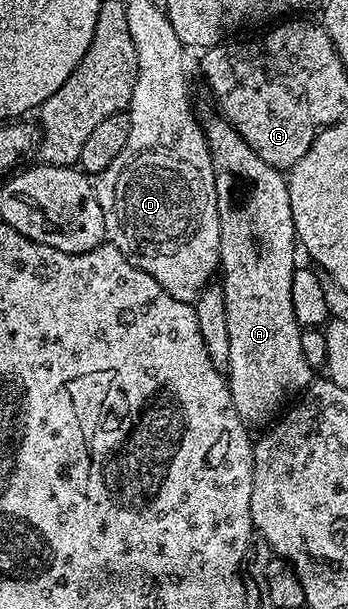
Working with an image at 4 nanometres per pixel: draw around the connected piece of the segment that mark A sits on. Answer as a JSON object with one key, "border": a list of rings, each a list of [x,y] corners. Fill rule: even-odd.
{"border":[[[209,102],[207,103],[208,104],[197,104],[196,118],[198,122],[201,123],[202,131],[208,141],[210,160],[212,161],[214,180],[216,181],[216,205],[218,206],[218,216],[220,217],[220,257],[222,258],[220,264],[220,286],[224,289],[224,305],[228,313],[228,382],[230,384],[230,392],[232,393],[233,405],[236,407],[236,411],[240,415],[242,423],[250,429],[262,426],[262,428],[265,428],[275,420],[275,417],[294,398],[302,394],[314,379],[313,368],[310,368],[308,361],[305,360],[304,351],[300,346],[300,337],[302,336],[303,328],[299,327],[296,321],[296,313],[292,313],[292,277],[294,276],[294,268],[296,266],[296,260],[294,260],[296,236],[294,233],[294,222],[292,221],[290,185],[287,176],[283,174],[279,168],[268,165],[268,161],[260,161],[260,157],[256,157],[256,153],[252,153],[252,145],[248,145],[248,141],[244,141],[244,137],[240,137],[240,133],[237,129],[235,129],[223,115],[215,110]]]}

